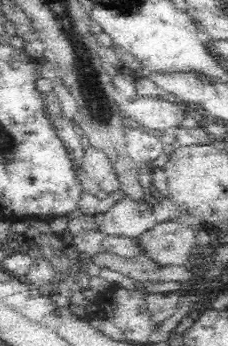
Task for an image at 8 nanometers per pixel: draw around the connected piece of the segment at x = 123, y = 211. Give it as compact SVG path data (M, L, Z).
M127 196L119 199L110 210L95 215L95 219L101 225L104 238L117 236L135 239L158 224L146 201Z

